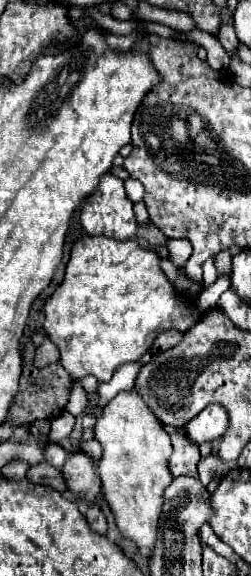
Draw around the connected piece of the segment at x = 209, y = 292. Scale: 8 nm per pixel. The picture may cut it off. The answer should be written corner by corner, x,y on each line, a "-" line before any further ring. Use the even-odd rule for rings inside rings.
219,275
217,283
211,285
211,287
206,287
202,290
199,295
196,306
197,309
202,313
205,309
211,309
216,307
217,299
231,287
231,279
227,275

